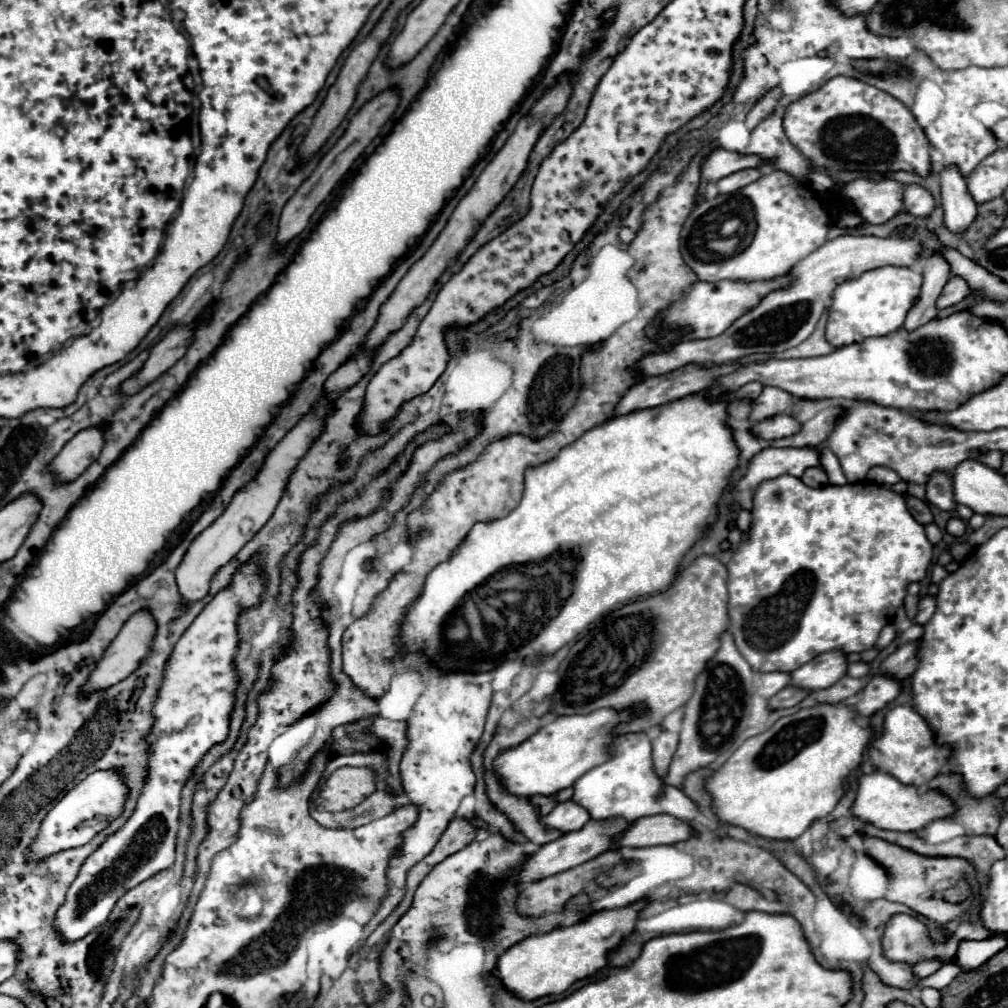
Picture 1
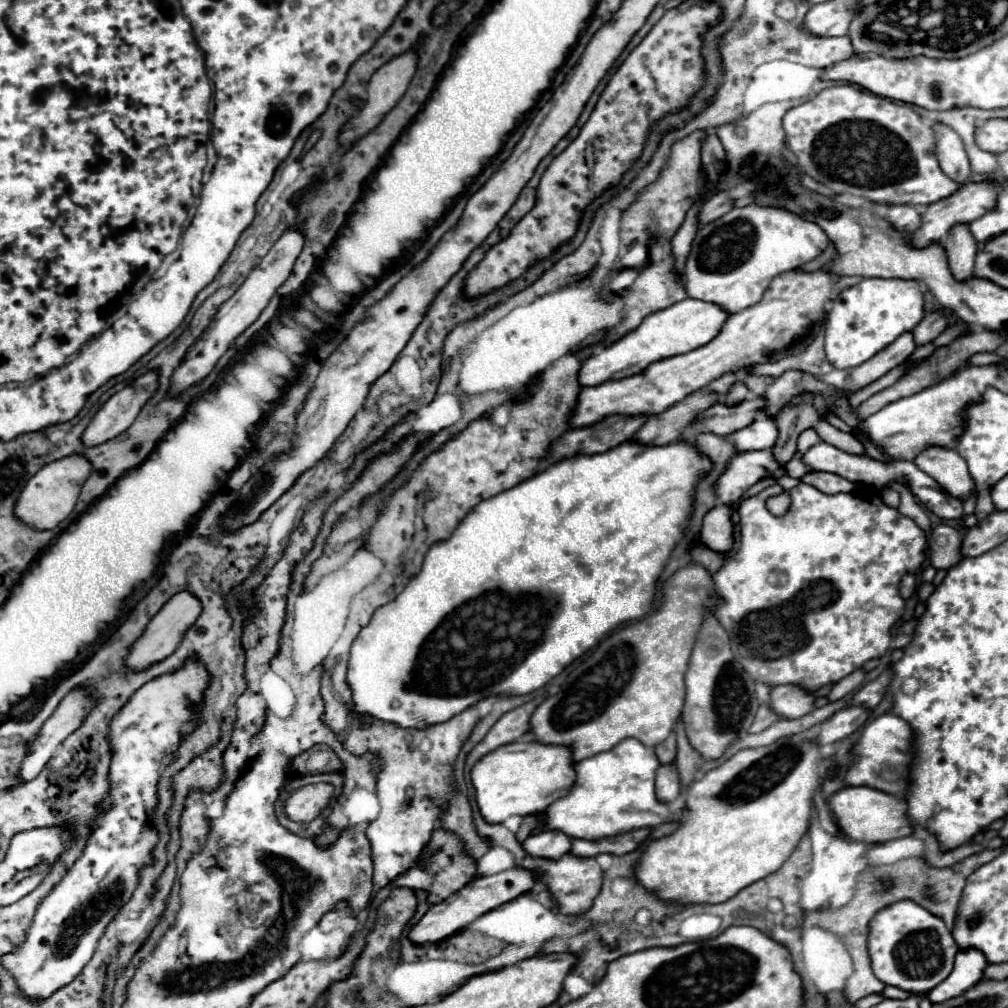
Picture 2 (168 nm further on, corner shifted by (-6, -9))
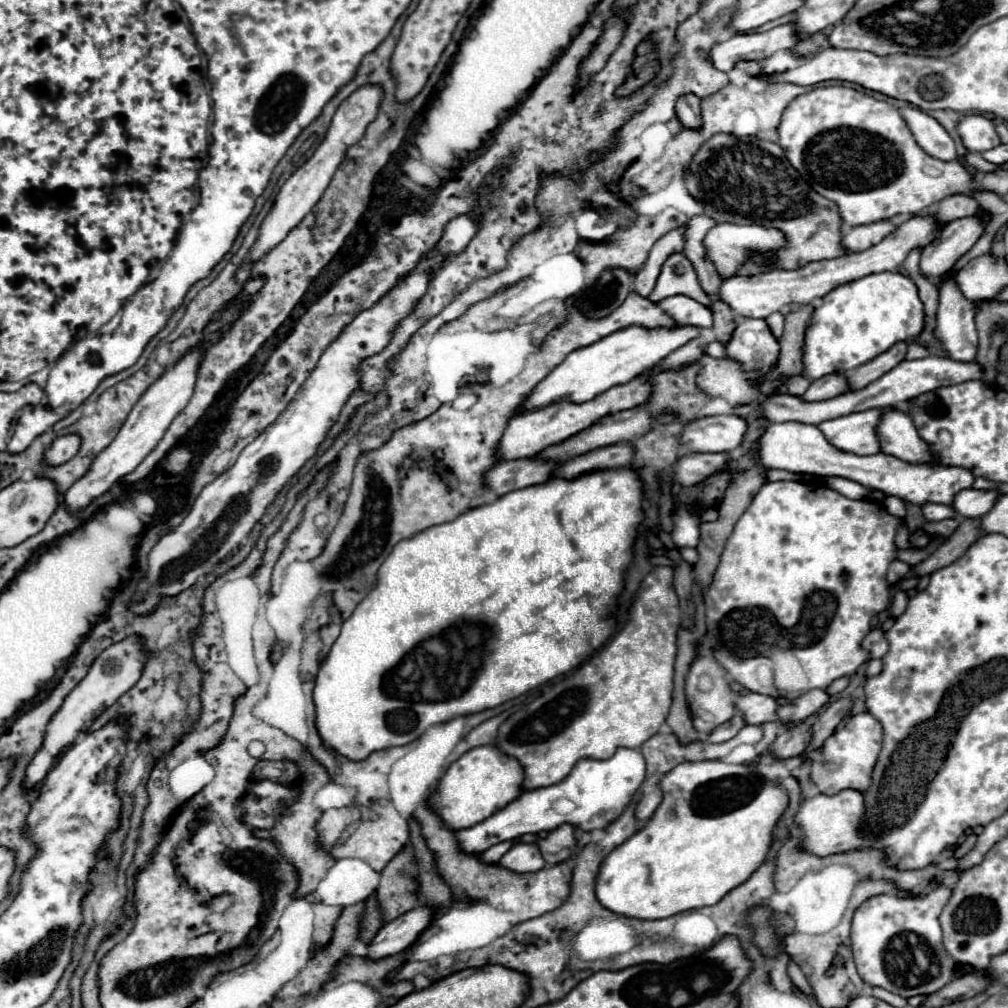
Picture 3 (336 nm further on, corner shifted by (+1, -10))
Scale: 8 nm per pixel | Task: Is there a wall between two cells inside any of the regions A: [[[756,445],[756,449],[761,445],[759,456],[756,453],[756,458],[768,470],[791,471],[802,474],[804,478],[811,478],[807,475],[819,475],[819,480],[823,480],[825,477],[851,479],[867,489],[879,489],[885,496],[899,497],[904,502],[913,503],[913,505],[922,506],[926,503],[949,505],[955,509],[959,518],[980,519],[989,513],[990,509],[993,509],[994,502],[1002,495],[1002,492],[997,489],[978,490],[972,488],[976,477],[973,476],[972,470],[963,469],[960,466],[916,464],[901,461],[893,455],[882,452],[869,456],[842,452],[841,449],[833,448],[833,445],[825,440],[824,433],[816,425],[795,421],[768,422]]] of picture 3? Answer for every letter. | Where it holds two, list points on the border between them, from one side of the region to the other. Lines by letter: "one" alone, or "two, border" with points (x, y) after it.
A: two, border (971, 488), (962, 489), (953, 498), (951, 505)

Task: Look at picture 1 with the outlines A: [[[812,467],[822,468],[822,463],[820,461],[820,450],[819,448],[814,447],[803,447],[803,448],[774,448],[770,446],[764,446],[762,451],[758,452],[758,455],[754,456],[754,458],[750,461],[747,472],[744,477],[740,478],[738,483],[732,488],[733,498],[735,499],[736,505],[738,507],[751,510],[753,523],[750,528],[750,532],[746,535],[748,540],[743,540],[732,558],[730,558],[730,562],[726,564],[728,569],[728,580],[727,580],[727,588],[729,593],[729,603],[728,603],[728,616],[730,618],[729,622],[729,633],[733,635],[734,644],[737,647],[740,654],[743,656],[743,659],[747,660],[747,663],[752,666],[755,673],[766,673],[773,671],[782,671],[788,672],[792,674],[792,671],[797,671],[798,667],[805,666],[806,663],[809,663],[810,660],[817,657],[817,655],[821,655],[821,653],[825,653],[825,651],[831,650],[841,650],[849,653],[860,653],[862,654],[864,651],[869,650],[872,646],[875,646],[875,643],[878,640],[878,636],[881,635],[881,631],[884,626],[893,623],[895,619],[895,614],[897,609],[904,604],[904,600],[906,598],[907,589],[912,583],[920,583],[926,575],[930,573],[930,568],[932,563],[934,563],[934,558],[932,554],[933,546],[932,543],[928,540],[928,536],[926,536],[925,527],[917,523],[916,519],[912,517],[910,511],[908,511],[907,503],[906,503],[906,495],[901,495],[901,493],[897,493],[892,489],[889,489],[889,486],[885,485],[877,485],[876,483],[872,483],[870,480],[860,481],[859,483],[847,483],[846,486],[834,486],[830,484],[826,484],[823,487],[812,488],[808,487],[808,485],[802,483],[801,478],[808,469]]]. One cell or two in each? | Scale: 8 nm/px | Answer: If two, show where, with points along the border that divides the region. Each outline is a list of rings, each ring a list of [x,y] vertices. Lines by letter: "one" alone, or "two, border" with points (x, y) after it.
A: two, border (800, 478), (791, 474), (781, 474), (776, 478), (765, 480), (754, 492), (752, 509)

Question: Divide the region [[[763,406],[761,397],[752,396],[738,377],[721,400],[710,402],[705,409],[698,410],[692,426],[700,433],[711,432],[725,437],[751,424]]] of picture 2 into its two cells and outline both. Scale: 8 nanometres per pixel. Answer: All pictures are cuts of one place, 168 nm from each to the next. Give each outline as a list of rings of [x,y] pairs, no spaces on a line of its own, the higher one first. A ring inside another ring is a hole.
[[[738,377],[737,380],[732,383],[722,399],[723,401],[726,401],[726,404],[733,405],[742,400],[747,400],[751,396],[751,391],[744,385],[744,382],[741,382],[740,377]]]
[[[755,396],[733,405],[726,404],[723,399],[713,401],[705,409],[698,410],[692,426],[700,433],[711,432],[712,435],[725,437],[751,424],[763,406],[761,397]]]

